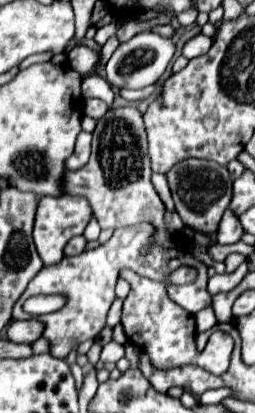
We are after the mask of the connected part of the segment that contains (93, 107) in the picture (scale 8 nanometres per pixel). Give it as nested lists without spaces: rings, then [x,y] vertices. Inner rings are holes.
[[[85,99],[85,115],[99,119],[107,111],[107,105],[101,99]]]

